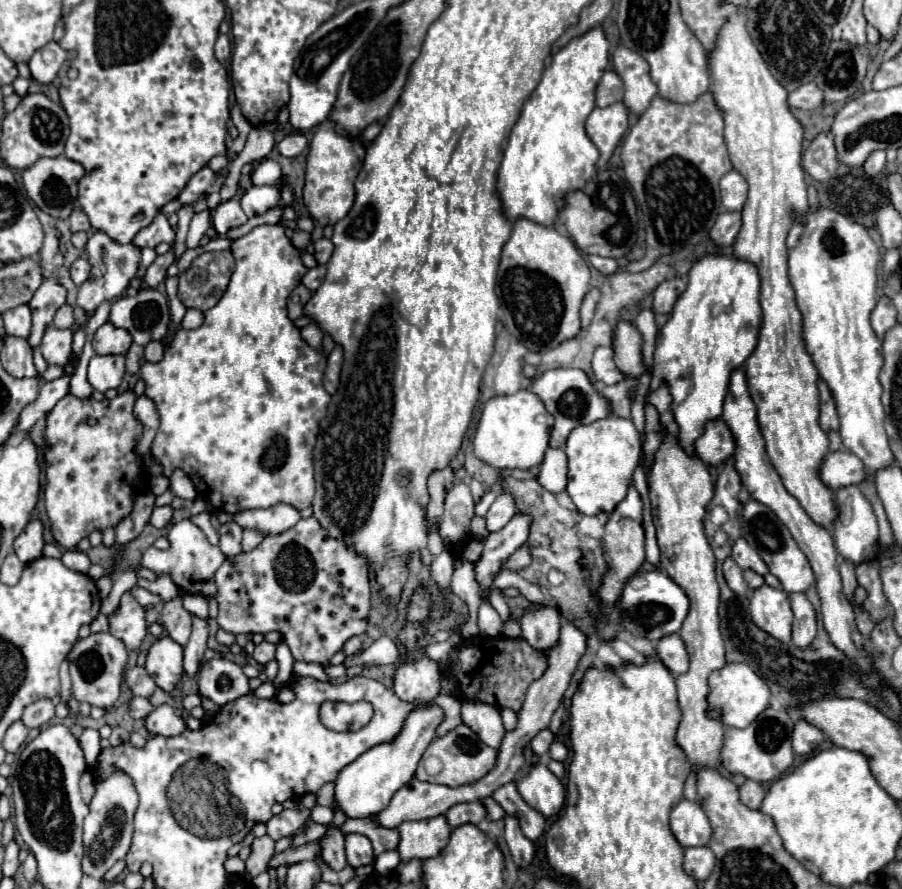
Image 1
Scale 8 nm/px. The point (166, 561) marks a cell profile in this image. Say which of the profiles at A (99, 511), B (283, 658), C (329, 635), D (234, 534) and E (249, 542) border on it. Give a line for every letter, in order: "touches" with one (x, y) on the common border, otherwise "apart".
A: apart
B: apart
C: touches (214, 579)
D: touches (222, 552)
E: apart

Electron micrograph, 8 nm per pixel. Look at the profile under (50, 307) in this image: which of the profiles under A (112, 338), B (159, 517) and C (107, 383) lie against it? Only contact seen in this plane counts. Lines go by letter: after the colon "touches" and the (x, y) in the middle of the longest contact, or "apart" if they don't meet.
A: apart
B: apart
C: apart

